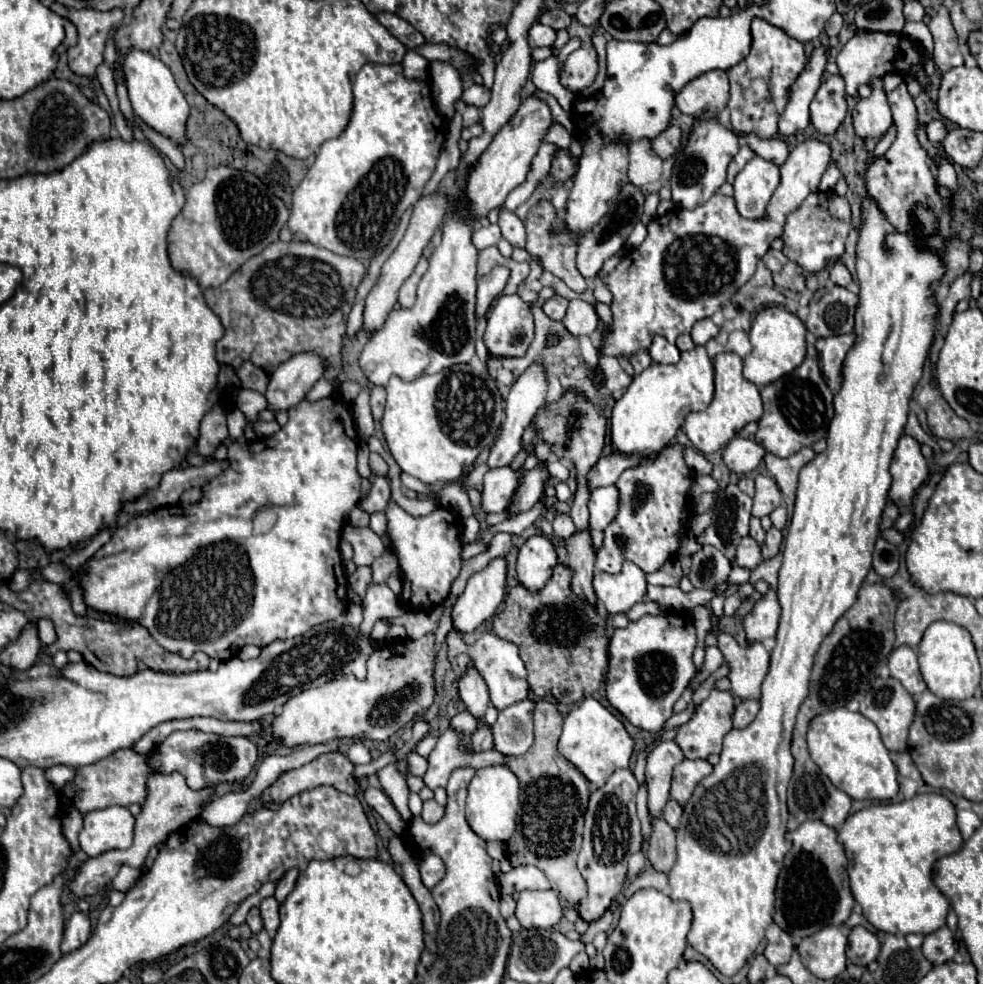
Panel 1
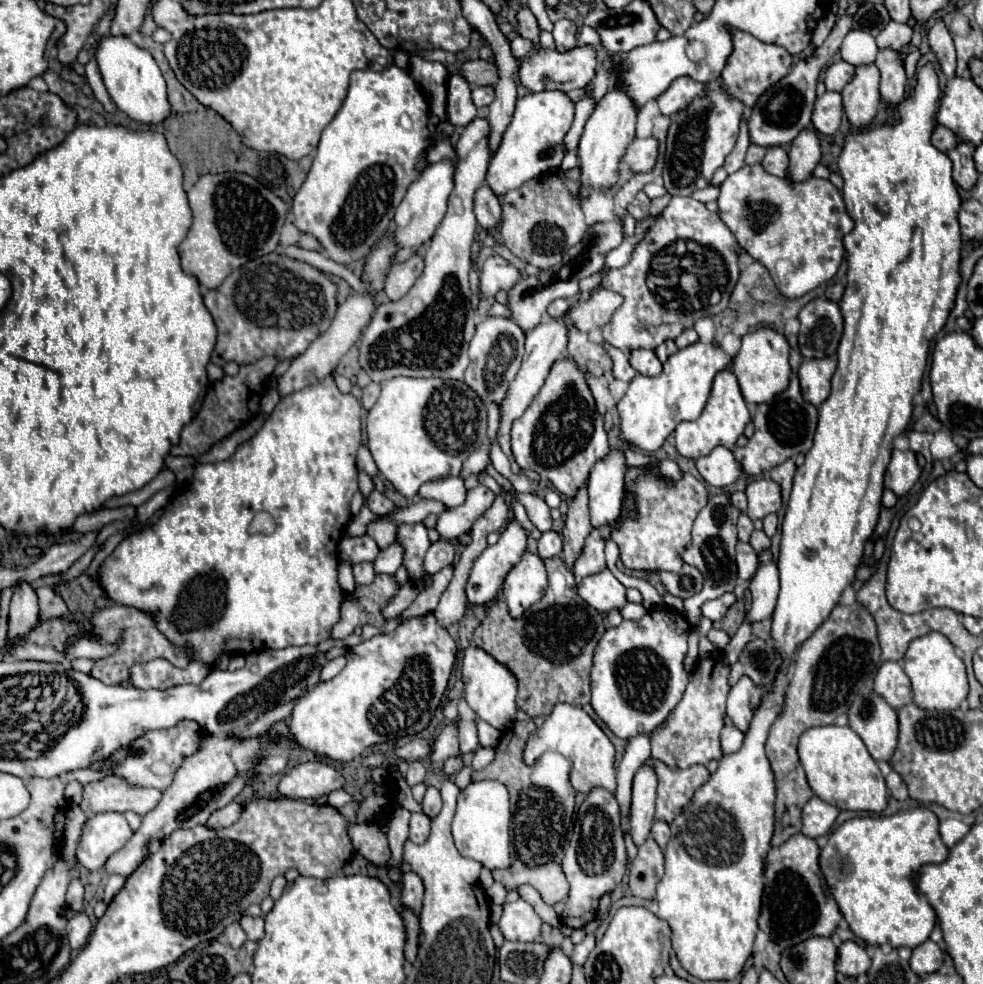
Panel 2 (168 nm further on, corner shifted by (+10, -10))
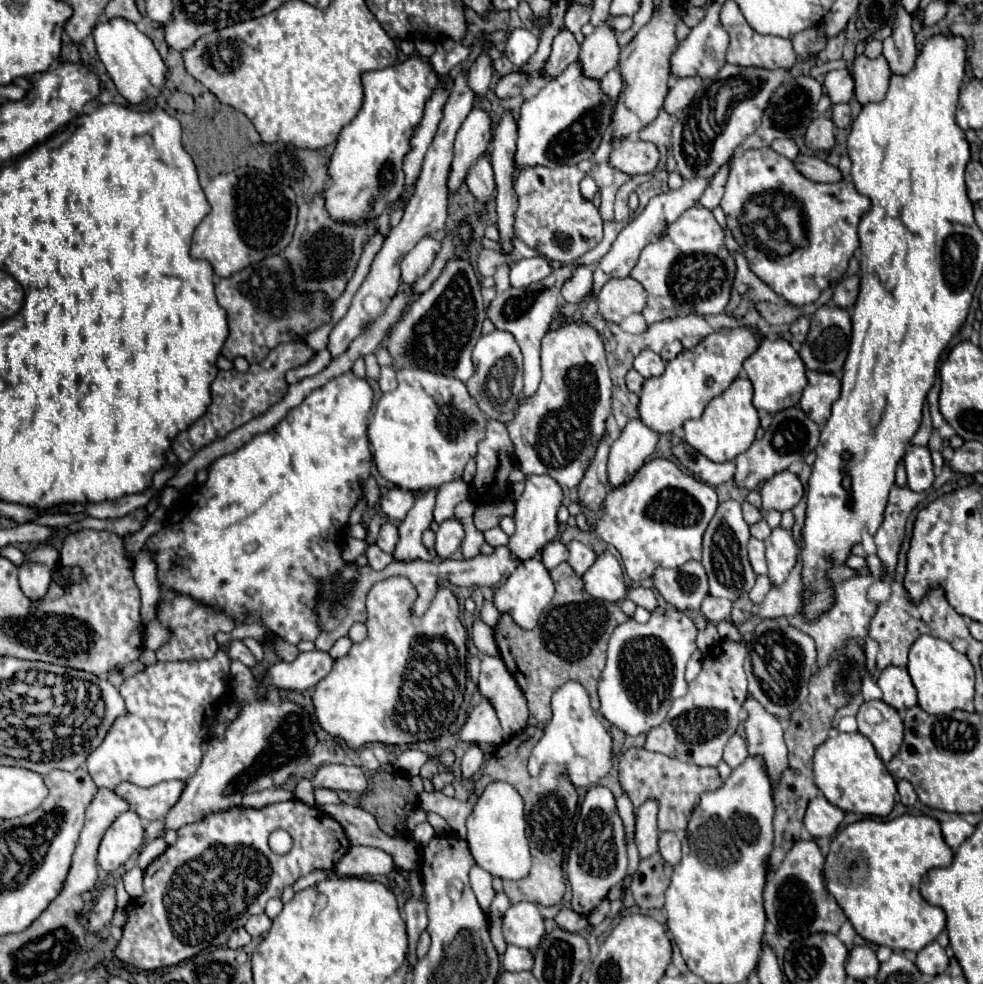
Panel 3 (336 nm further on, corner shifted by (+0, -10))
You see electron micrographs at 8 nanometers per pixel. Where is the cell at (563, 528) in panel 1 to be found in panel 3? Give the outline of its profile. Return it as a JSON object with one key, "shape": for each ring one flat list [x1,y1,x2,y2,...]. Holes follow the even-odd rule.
{"shape":[[559,540,549,542,549,544,543,548,543,552,541,552,541,562,545,564,547,570,559,566,559,564,565,562,565,560,567,560,567,546,561,544]]}

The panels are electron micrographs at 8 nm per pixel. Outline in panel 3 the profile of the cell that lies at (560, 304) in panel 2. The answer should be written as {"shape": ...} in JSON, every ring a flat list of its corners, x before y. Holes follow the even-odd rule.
{"shape":[[581,264,573,270,571,278,563,282,561,296,569,304,581,304,583,300,595,300,593,294,593,270,587,264]]}

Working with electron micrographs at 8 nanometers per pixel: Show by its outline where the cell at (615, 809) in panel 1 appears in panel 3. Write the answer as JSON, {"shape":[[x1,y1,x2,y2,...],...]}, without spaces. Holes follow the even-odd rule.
{"shape":[[591,786,581,804,575,824,575,838,567,856,567,880,573,890,573,910,587,916,607,892,617,886,627,870,627,846,623,844,623,824,619,820,615,798,605,786]]}

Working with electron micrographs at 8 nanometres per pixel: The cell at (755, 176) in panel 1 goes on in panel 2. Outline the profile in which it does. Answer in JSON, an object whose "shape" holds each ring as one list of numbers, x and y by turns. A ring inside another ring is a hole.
{"shape":[[761,164,743,166,729,174,721,184,719,216,735,234,741,248,759,260,773,276,777,288,787,298,799,298,819,284,831,280,843,260,843,236,851,232,853,220,845,212,843,196,829,180,811,176,803,184,791,184,763,170],[771,208,773,214,767,224,759,224,759,216],[803,244,809,244,801,248],[787,260,795,272,777,272,777,262]]}

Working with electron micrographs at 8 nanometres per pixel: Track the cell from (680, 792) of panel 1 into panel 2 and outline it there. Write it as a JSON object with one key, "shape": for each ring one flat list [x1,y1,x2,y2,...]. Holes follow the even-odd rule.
{"shape":[[657,762,655,770,659,776,655,818,665,822,671,822,681,812,681,808,693,798,695,790,709,780,709,770,699,764,681,770]]}

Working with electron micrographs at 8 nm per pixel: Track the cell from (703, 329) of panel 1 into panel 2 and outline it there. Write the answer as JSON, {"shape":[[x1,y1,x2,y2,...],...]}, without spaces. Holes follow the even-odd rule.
{"shape":[[689,328,689,330,685,330,685,332,681,332,677,338,675,338,675,344,679,346,679,348,685,348,685,346,689,346,689,344,695,344,699,340,699,336,697,336,697,332,693,330,693,328]]}

